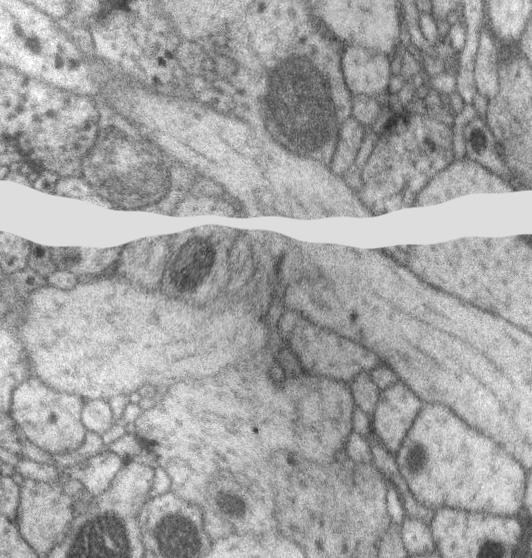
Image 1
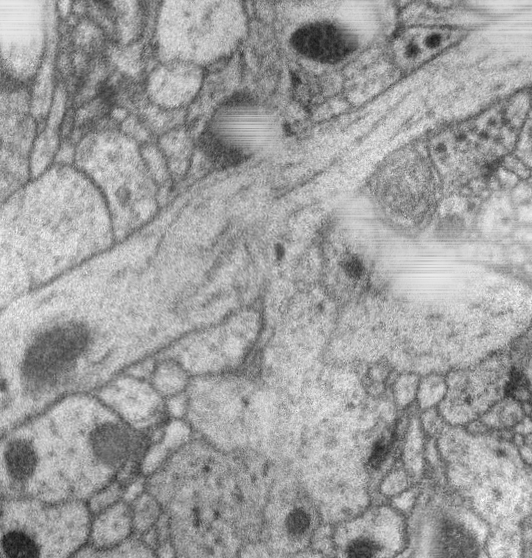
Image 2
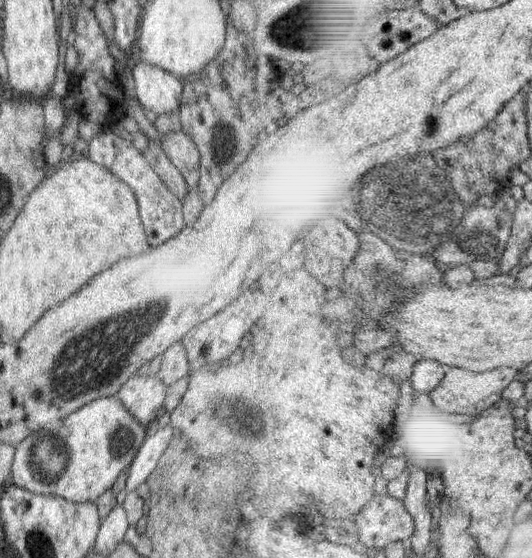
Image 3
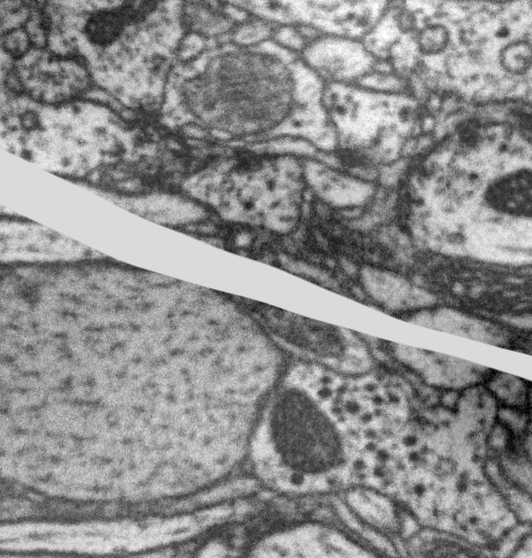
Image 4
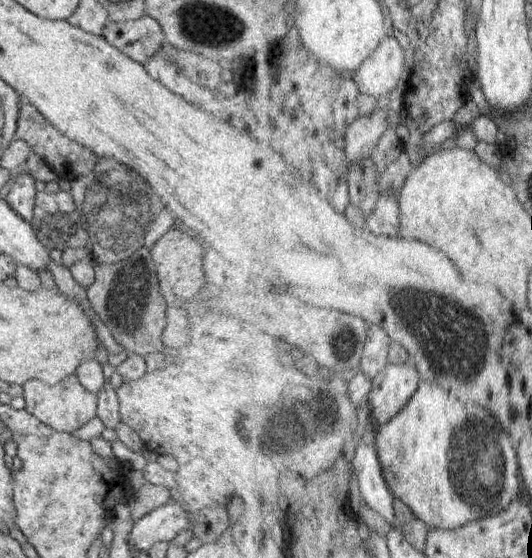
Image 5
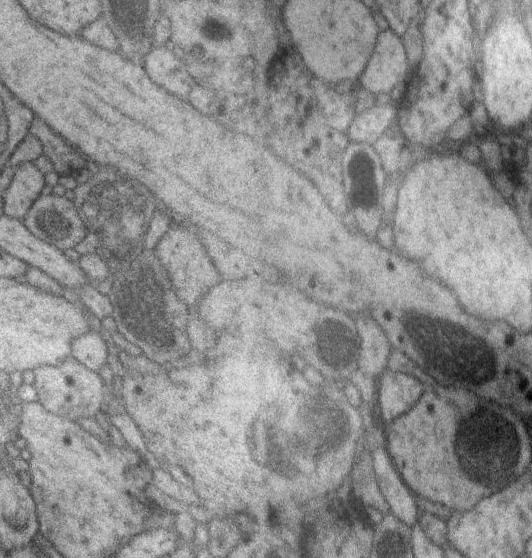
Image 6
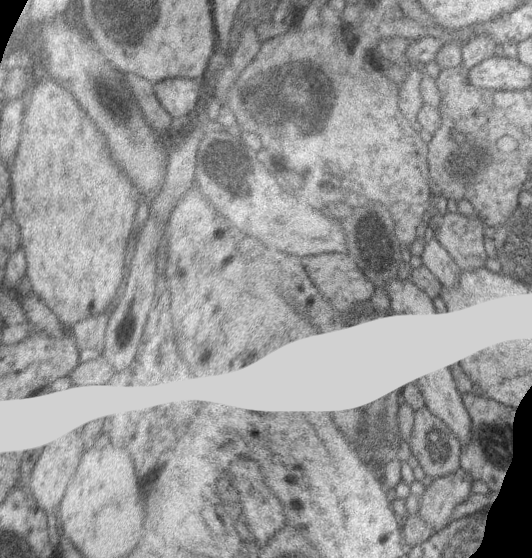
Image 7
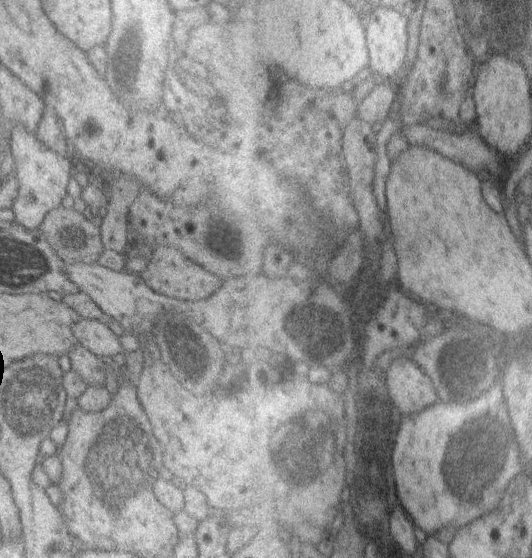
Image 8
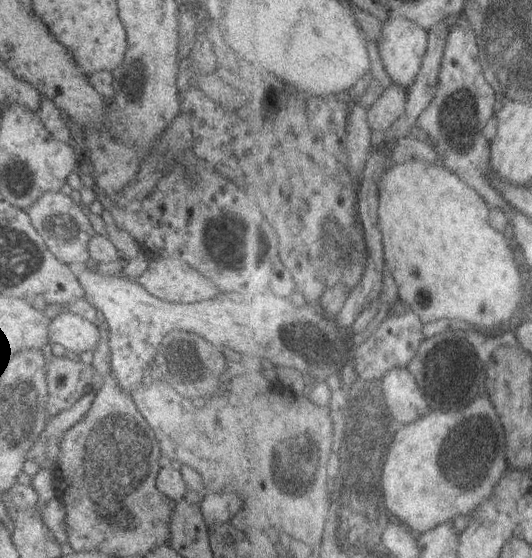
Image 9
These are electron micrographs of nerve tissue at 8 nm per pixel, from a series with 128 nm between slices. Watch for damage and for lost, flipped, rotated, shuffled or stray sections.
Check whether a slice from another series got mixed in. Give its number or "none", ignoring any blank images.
4

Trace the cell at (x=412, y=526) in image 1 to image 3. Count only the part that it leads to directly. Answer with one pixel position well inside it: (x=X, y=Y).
(x=112, y=529)

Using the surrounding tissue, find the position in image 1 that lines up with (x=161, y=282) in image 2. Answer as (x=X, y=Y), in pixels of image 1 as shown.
(x=356, y=292)

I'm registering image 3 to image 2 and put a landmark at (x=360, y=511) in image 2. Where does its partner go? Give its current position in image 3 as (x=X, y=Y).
(x=372, y=493)

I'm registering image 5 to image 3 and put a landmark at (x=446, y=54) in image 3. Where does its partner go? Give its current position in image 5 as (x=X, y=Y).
(x=81, y=55)

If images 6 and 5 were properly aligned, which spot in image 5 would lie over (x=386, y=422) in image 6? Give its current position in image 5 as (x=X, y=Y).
(x=381, y=421)

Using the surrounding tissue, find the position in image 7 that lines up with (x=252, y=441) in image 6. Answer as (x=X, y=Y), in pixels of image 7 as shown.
(x=340, y=122)

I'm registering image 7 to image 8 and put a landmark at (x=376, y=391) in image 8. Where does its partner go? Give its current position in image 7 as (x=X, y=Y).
(x=202, y=102)

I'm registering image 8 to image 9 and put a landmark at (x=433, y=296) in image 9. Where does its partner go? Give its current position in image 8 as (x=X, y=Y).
(x=441, y=286)

